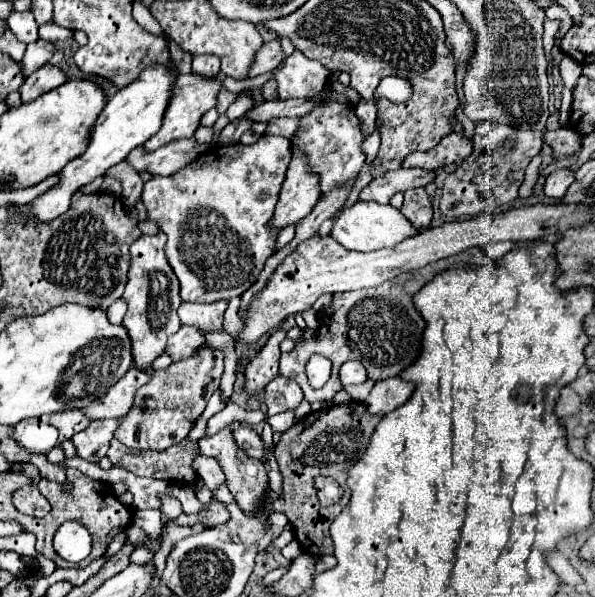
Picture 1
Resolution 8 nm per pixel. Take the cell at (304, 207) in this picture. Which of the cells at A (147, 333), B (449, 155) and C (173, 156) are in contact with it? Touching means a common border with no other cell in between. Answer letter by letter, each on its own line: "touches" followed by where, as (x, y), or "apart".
A: apart
B: apart
C: apart

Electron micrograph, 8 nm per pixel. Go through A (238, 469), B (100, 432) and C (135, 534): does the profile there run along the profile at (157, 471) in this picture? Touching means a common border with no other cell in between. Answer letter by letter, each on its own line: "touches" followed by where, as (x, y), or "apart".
A: touches (199, 448)
B: touches (109, 446)
C: apart

